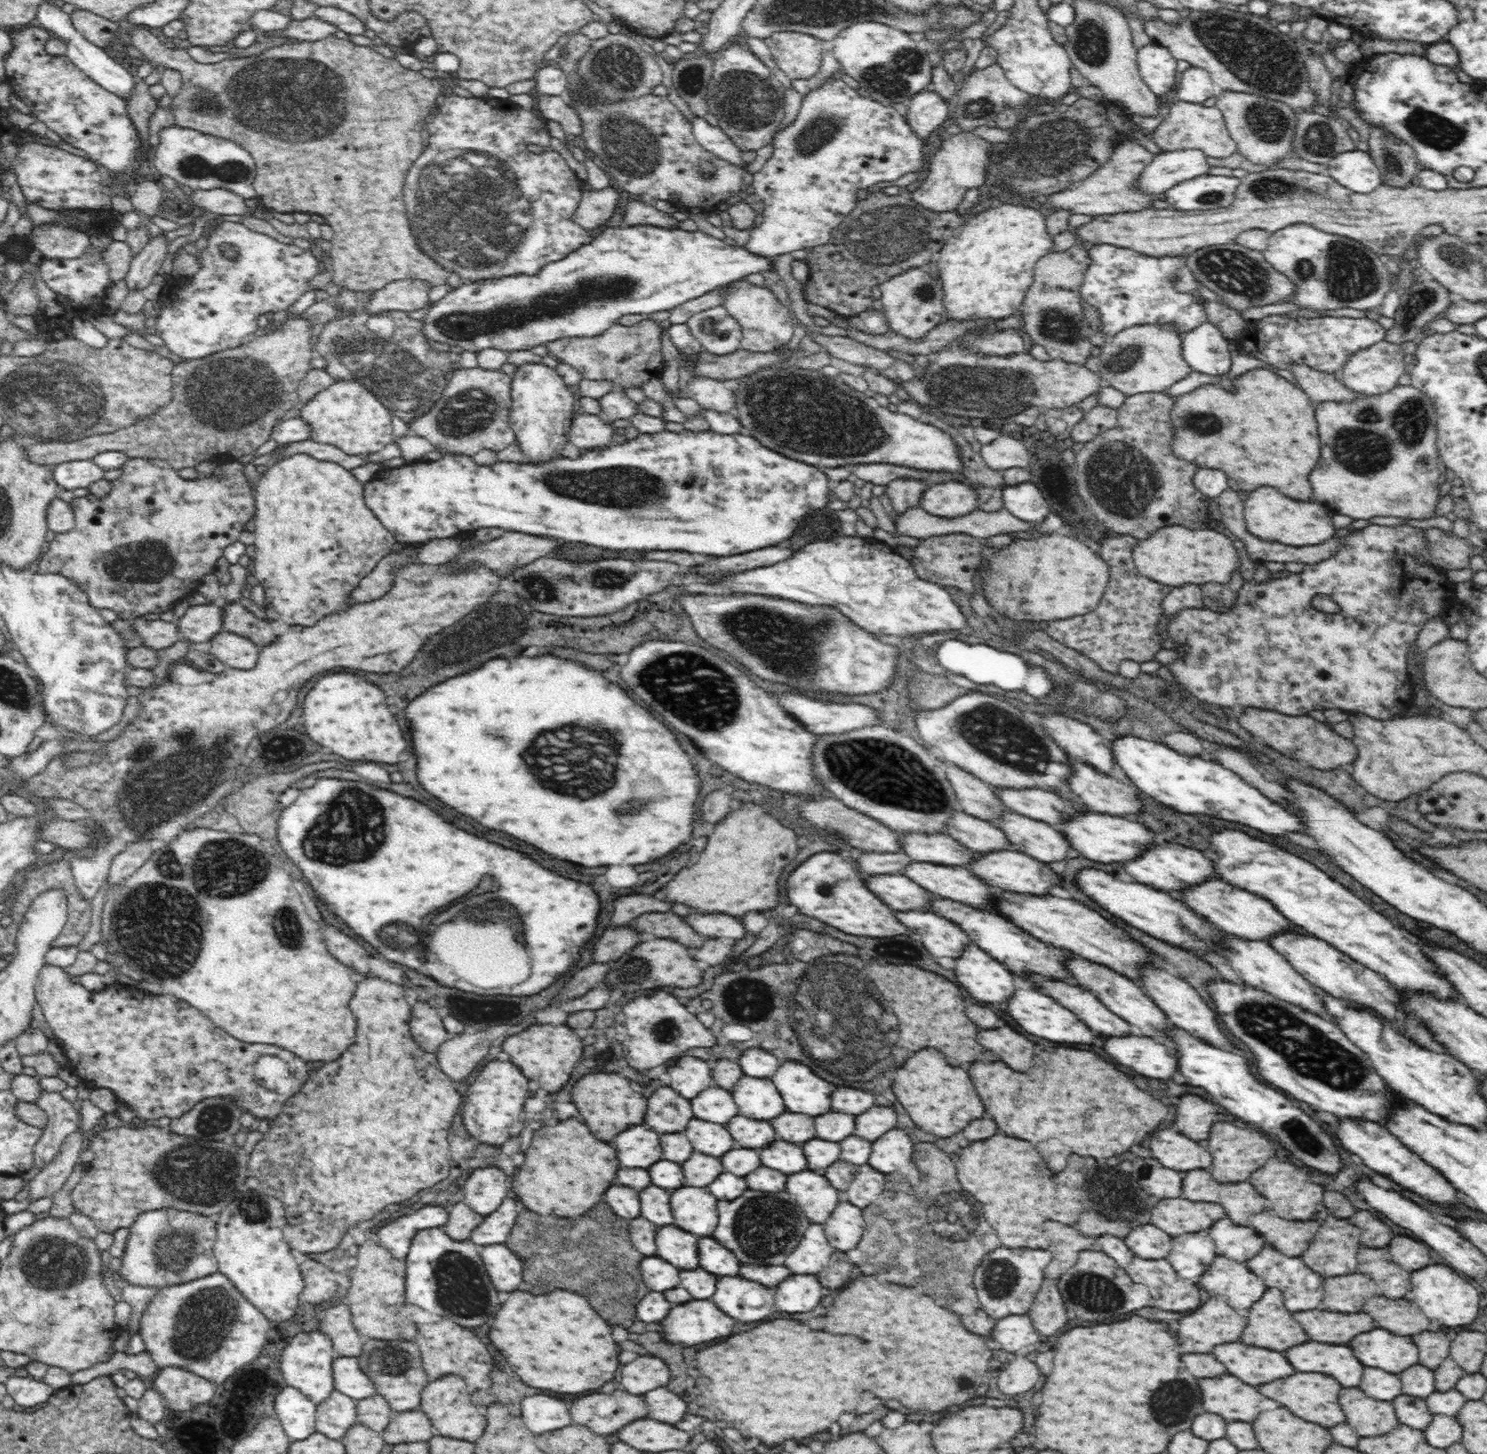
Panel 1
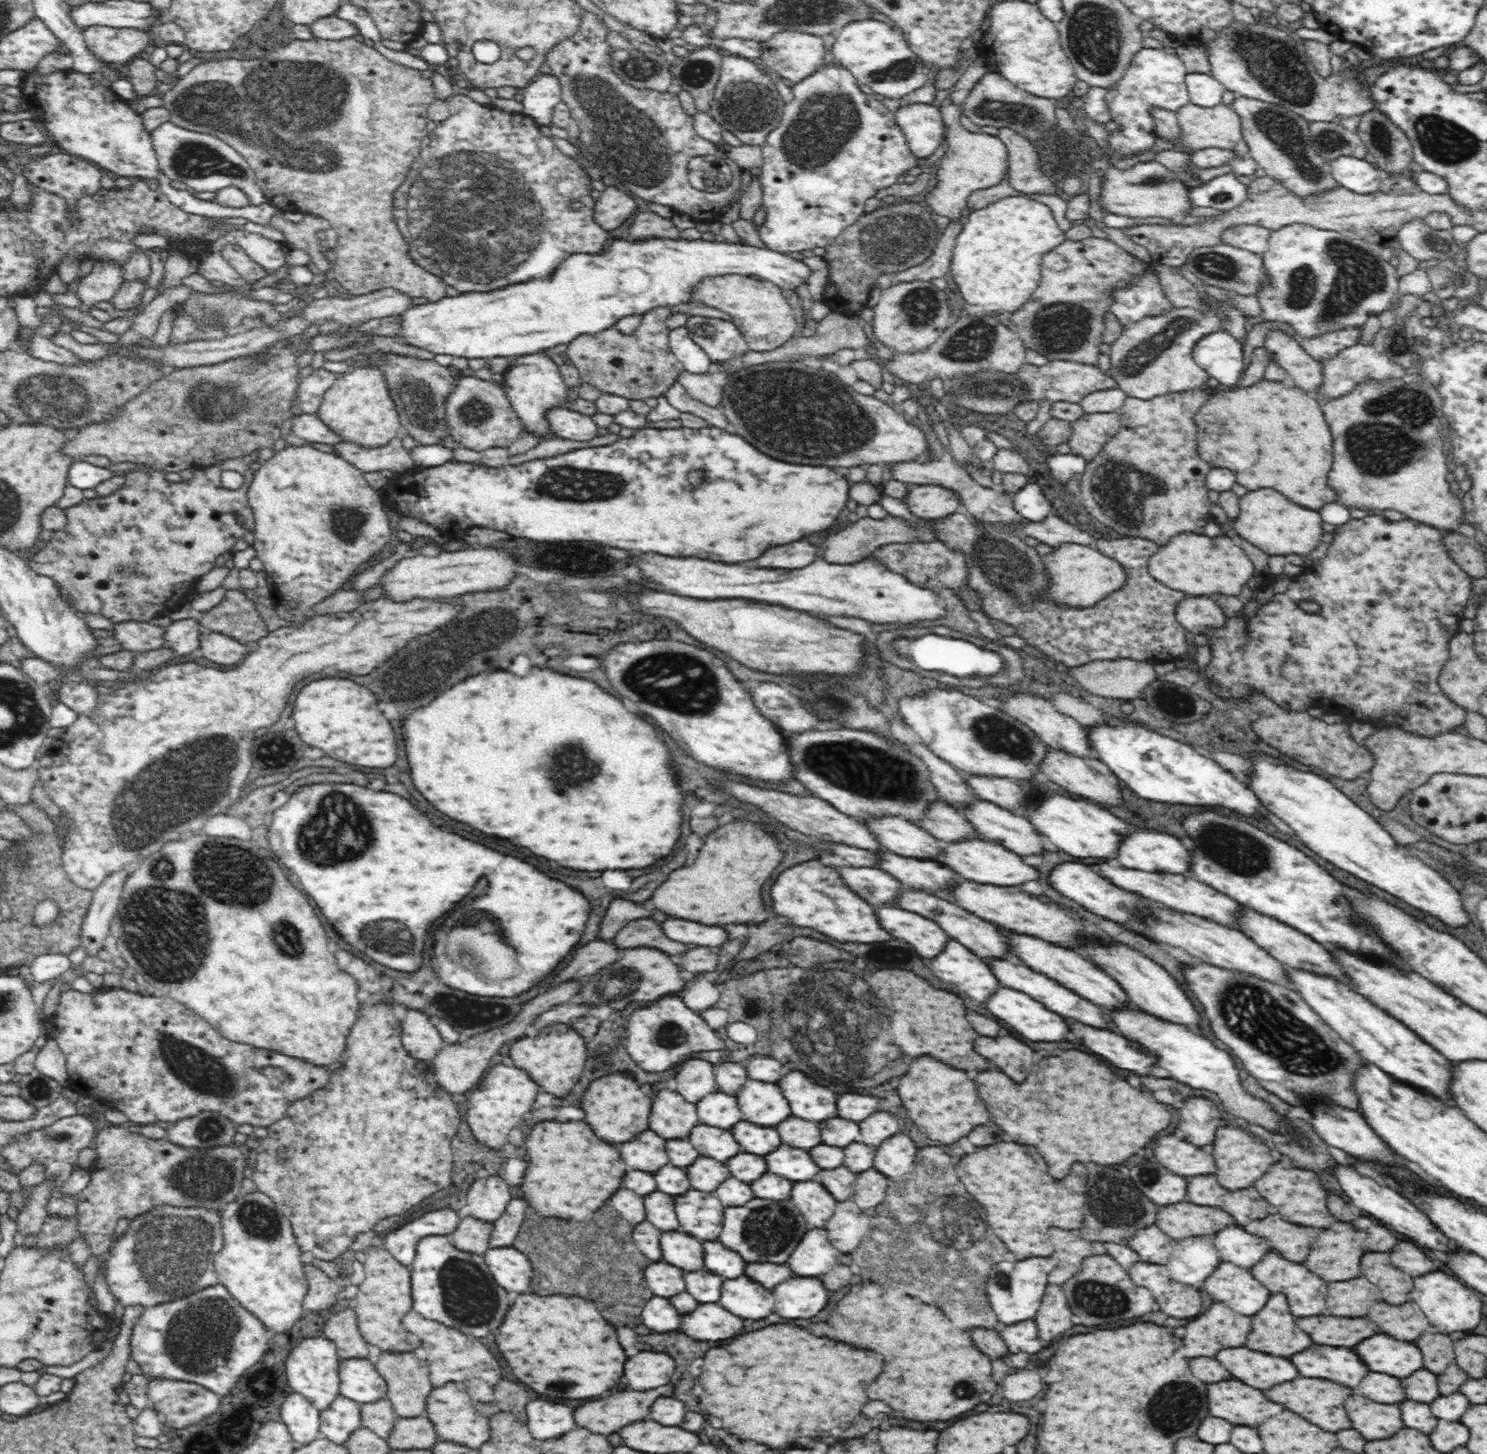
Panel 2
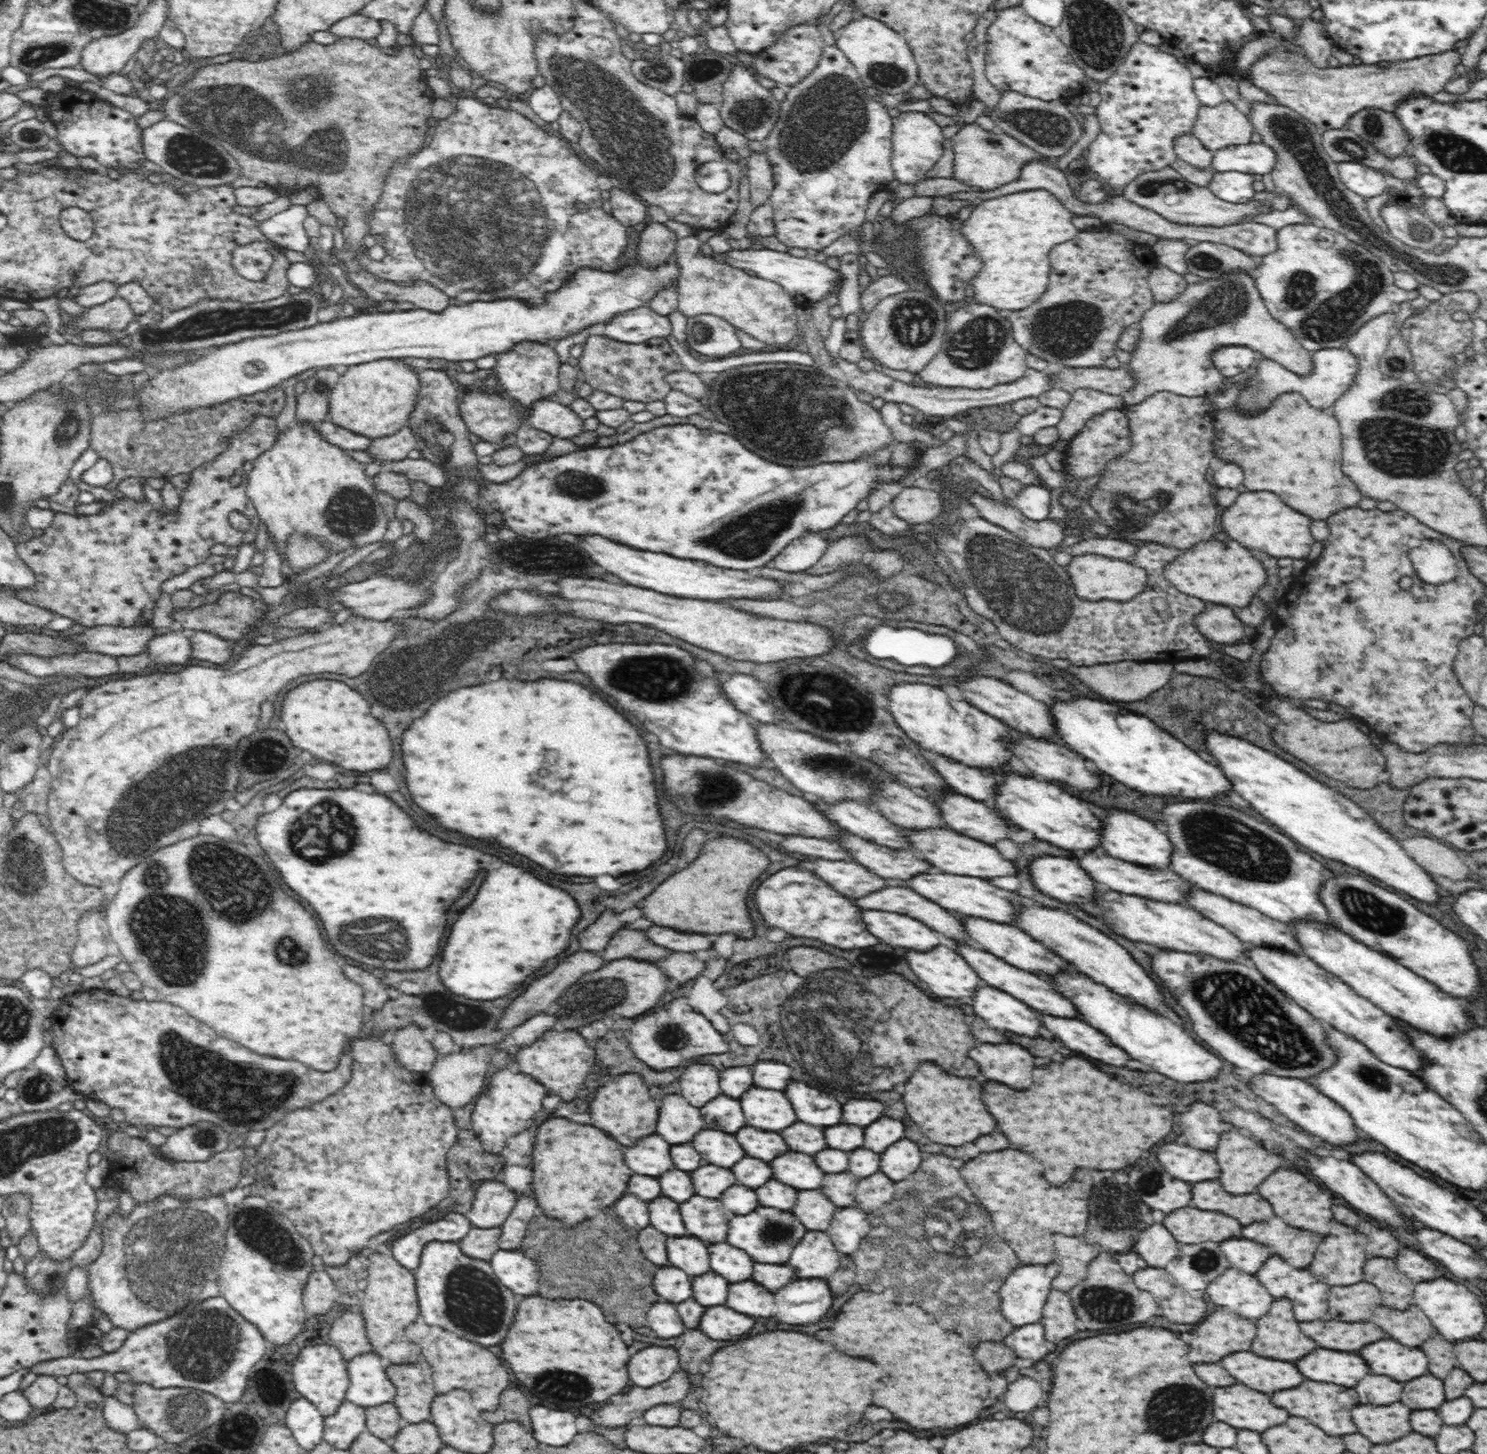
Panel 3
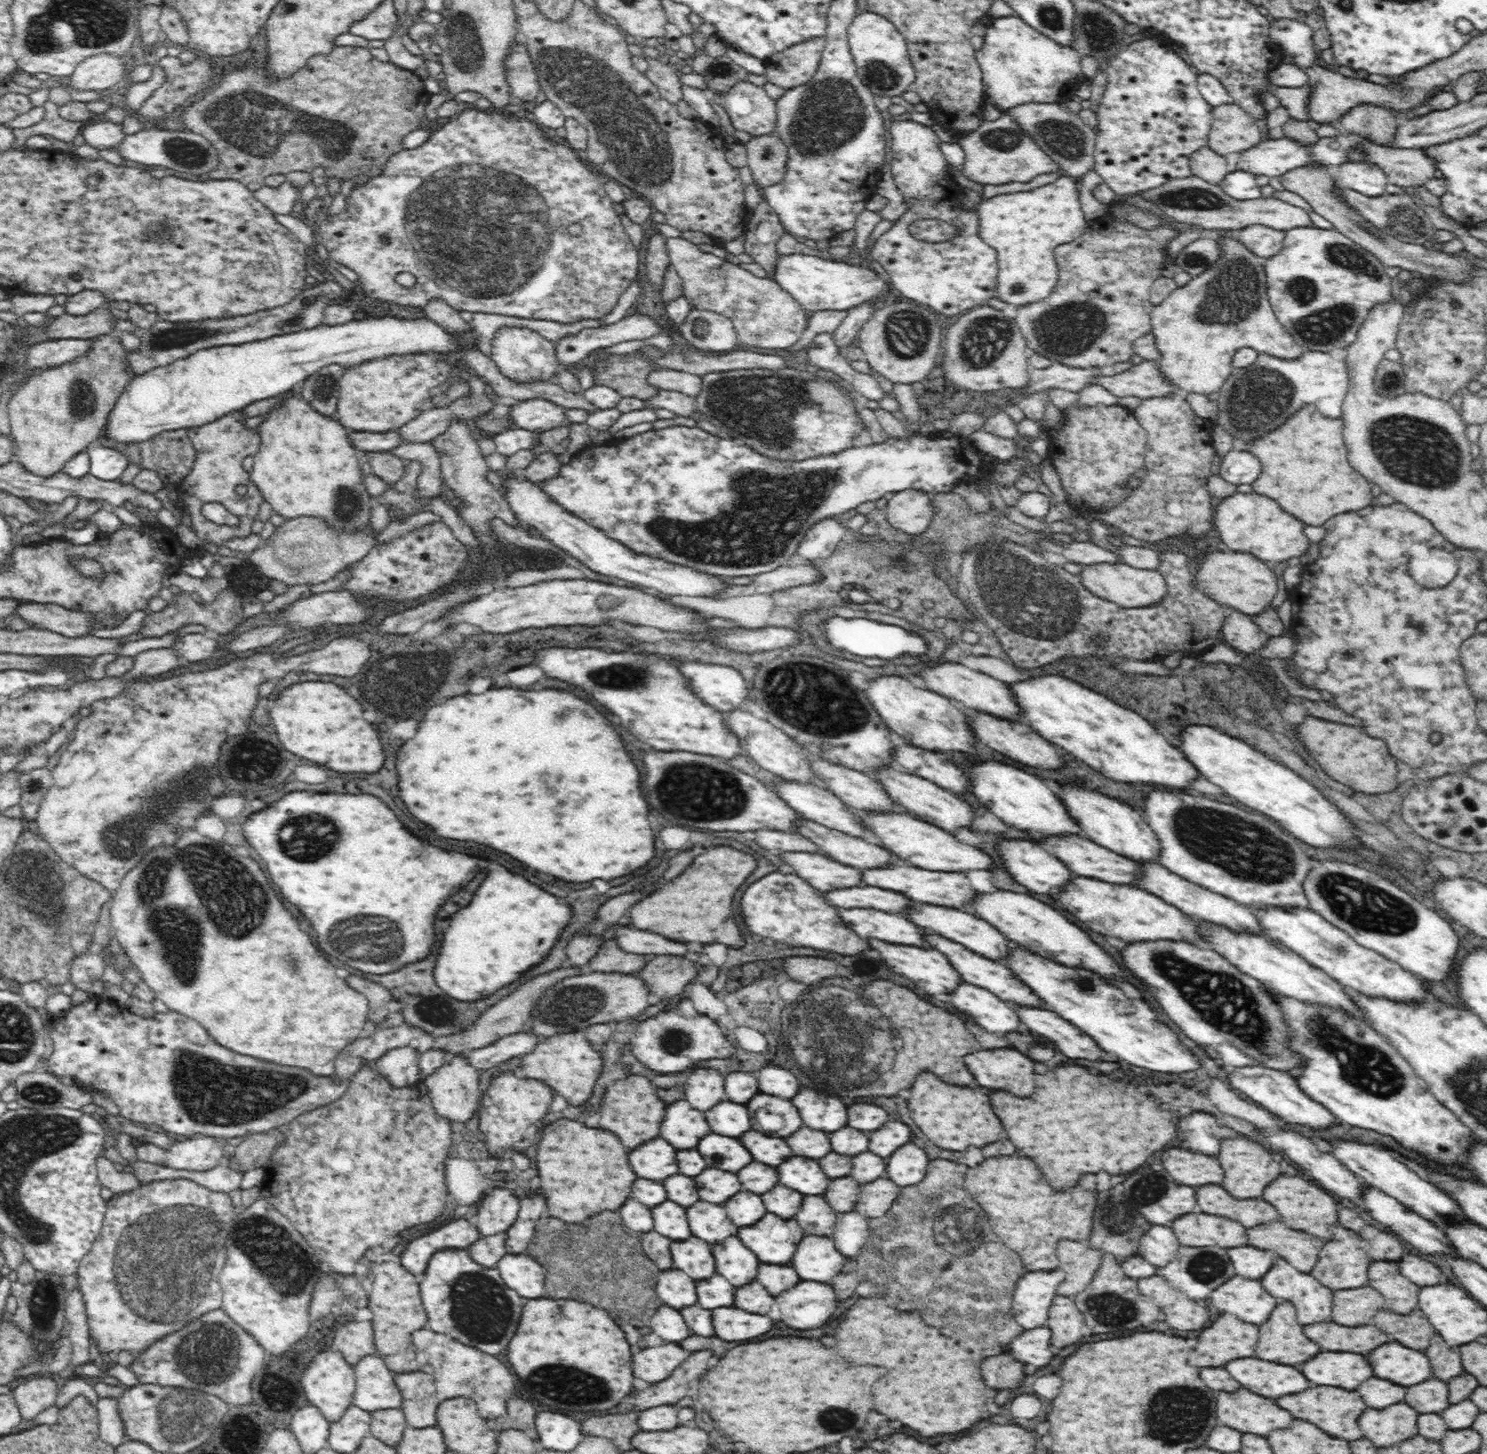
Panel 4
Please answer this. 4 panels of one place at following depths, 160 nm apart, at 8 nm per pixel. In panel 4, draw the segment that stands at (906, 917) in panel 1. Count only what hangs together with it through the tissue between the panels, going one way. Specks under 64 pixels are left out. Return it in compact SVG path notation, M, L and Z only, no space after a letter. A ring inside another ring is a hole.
M850 908L842 910L840 916L862 938L878 938L890 944L918 946L918 936L922 936L922 928L914 928L910 920L880 910Z

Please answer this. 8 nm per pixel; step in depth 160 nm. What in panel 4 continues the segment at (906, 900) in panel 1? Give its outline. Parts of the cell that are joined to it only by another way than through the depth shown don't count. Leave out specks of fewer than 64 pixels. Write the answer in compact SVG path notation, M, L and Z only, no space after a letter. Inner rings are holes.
M781 853L782 860L794 868L794 874L804 878L816 890L828 892L830 888L846 888L846 884L858 884L858 870L834 860L826 860L826 855L812 853Z

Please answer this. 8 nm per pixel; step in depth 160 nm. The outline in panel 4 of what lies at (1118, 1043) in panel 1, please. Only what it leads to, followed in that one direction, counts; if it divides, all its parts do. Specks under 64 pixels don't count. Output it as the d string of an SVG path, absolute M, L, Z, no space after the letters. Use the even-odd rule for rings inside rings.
M1018 1008L1020 1020L1032 1030L1048 1036L1068 1058L1086 1058L1086 1060L1102 1060L1102 1052L1078 1032L1072 1024L1066 1024L1060 1016L1054 1016L1054 1012L1038 1010L1038 1008Z

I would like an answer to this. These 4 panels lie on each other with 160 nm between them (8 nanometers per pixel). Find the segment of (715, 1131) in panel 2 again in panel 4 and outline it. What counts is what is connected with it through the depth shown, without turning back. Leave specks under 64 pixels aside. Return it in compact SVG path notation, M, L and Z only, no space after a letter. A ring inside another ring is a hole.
M720 1134L706 1136L706 1140L702 1140L702 1144L698 1146L698 1152L704 1156L708 1166L730 1172L738 1172L752 1162L750 1152L740 1144L740 1140Z

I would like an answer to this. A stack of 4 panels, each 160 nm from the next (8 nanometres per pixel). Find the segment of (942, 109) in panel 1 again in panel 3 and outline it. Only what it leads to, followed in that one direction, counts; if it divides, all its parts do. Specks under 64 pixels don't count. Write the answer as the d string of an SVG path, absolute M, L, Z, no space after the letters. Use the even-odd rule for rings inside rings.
M918 111L900 112L897 117L892 118L893 133L891 134L893 151L891 156L891 167L894 169L895 184L916 184L926 179L925 172L928 172L942 156L942 142L945 140L940 127L926 113Z

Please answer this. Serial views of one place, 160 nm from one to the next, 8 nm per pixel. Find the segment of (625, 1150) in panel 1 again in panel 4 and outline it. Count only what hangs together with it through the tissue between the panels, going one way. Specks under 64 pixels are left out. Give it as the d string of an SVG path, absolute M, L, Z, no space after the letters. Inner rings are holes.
M654 1138L630 1152L630 1166L640 1178L664 1180L670 1174L678 1174L676 1150L666 1140Z

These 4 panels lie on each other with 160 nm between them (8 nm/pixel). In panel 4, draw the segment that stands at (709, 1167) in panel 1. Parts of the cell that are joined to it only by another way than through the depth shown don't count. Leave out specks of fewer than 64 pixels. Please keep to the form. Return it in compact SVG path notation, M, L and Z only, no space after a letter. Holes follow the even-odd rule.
M716 1168L702 1170L702 1174L694 1180L695 1184L698 1184L700 1198L712 1204L722 1204L742 1190L742 1184L734 1172L722 1172Z

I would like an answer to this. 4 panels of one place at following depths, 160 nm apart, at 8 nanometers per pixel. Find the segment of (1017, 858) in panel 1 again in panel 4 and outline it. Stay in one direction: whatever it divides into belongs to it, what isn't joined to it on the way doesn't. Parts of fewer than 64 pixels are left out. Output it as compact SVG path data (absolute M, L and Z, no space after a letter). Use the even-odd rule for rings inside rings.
M864 811L858 815L862 817L866 830L869 829L880 838L884 848L892 850L894 854L908 860L910 864L916 864L918 868L938 870L938 872L964 872L964 870L990 870L992 868L992 858L986 852L982 852L974 846L968 846L964 842L958 842L946 830L936 828L907 812Z

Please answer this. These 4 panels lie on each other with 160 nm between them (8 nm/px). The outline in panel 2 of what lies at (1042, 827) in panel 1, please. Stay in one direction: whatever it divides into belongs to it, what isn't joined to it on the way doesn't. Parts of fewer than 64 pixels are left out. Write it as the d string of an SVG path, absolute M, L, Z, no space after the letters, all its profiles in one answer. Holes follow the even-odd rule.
M978 798L974 804L962 810L962 813L980 836L996 840L998 844L1020 856L1044 852L1042 836L1038 836L1034 828L1026 824L1026 818L1010 814L1006 808Z

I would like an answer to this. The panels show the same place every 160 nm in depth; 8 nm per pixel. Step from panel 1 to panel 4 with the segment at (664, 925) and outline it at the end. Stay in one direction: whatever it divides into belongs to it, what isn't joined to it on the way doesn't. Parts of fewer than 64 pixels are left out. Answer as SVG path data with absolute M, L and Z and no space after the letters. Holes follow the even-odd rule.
M615 938L607 939L601 944L601 948L586 964L589 972L623 972L623 974L637 973L644 968L646 962L650 962L648 956L638 956L632 952L626 952L619 947Z

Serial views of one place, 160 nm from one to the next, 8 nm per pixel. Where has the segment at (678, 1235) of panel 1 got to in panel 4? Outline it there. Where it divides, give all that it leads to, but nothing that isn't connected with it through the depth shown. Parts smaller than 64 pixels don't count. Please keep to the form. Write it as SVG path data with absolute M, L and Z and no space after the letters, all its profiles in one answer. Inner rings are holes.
M688 1238L684 1241L672 1241L670 1244L670 1254L674 1268L684 1271L694 1280L704 1280L714 1274L714 1258L712 1258L712 1248L698 1240L698 1238Z

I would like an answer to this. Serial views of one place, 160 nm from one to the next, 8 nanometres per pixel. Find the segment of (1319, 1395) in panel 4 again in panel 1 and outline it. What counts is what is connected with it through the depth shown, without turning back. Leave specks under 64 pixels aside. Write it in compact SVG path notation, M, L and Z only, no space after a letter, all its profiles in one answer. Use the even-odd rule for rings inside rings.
M1294 1374L1286 1380L1276 1380L1270 1384L1260 1384L1258 1388L1262 1388L1262 1394L1280 1402L1282 1406L1290 1408L1292 1414L1308 1420L1308 1422L1316 1422L1320 1426L1336 1426L1346 1422L1346 1416L1338 1404L1338 1392L1340 1392L1340 1384L1336 1380L1330 1380L1330 1376L1302 1376L1302 1374Z

